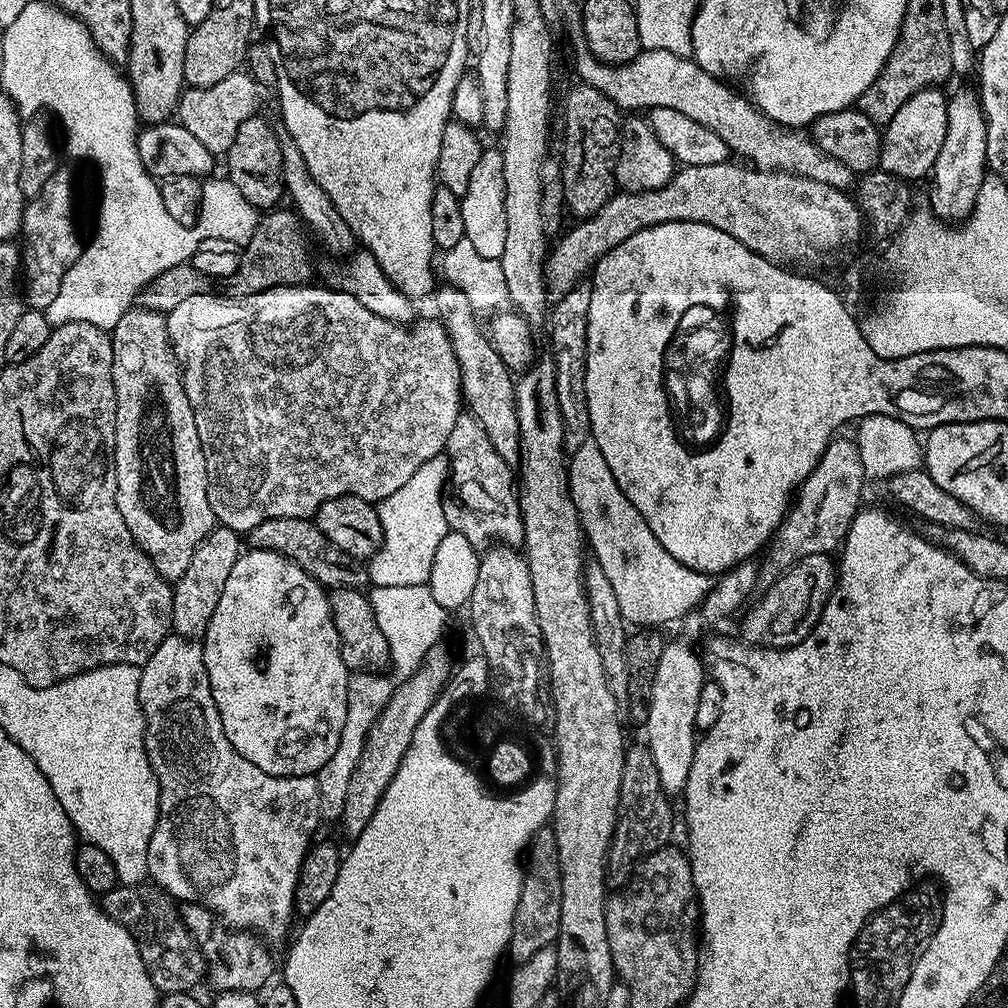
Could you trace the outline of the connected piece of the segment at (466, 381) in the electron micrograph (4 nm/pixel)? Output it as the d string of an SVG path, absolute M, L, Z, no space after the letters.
M445 283L443 287L437 287L431 293L430 300L436 303L435 315L443 324L452 343L454 354L458 358L463 403L471 416L482 425L482 430L486 430L486 435L493 443L494 450L498 450L498 455L510 466L519 465L520 427L516 409L514 374L494 350L485 329L484 332L480 329L480 324L476 321L478 312L472 307L470 298L466 298L466 294L462 294L450 283Z

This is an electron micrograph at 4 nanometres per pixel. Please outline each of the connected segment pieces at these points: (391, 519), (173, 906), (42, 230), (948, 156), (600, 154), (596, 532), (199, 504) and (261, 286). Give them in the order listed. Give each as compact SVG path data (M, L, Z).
M445 455L428 459L401 489L377 503L383 542L366 564L369 583L373 587L427 584L433 568L434 553L442 538L450 531L443 499L449 467L450 462Z
M152 882L120 884L99 897L101 910L128 929L142 954L142 962L154 982L157 993L192 992L195 984L205 979L204 955L191 930L180 917L177 901Z
M57 168L40 195L31 197L24 205L22 272L28 275L28 285L23 285L22 296L32 310L46 310L54 302L66 270L74 266L82 251L82 239L76 233L76 184L66 168Z
M962 90L952 94L947 106L946 141L932 171L934 188L929 207L944 222L962 222L971 215L978 190L987 175L986 128L984 112L975 91Z
M583 82L568 92L564 102L564 156L560 160L560 177L564 183L564 202L576 218L594 215L617 191L616 159L620 156L622 112L602 90Z
M592 439L582 442L582 446L567 457L567 462L568 489L580 515L584 539L594 560L601 564L603 573L614 586L624 621L632 626L660 626L656 624L687 617L712 589L713 577L682 566L682 562L654 538L654 530L646 526L646 518L634 510L634 502L630 502L618 482L614 482L614 474L610 474L610 466L606 466L598 442Z
M133 306L118 322L118 326L110 329L112 338L112 377L114 378L114 390L116 391L116 429L114 430L114 466L116 467L116 501L118 510L134 538L134 542L154 562L158 574L169 582L174 582L186 574L186 566L190 566L190 558L194 550L203 542L212 529L217 527L216 515L210 510L210 498L208 497L208 467L202 450L202 442L198 438L198 426L194 426L194 410L190 406L190 398L186 398L184 389L184 374L180 370L180 364L172 352L172 343L168 333L168 322L165 313L155 312L143 306Z
M268 210L259 217L250 242L243 245L240 254L240 265L233 276L227 277L227 291L233 297L258 294L262 290L281 288L282 286L304 286L314 274L314 264L306 264L302 252L298 250L296 235L302 231L301 221L292 210Z

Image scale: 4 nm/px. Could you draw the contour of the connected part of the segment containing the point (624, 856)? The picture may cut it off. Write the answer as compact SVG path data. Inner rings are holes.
M640 742L627 749L624 753L624 765L622 766L622 786L618 798L618 810L616 811L616 829L612 835L612 847L608 849L608 862L606 876L616 886L628 883L629 875L637 863L652 852L669 843L672 836L672 804L673 801L662 790L662 782L658 782L658 766L654 766L654 758L650 754L647 743Z

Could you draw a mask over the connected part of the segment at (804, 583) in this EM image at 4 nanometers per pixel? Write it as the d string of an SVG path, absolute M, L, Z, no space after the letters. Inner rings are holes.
M810 554L763 589L764 597L749 610L740 624L739 639L753 648L789 648L812 633L838 583L838 568L828 554Z

